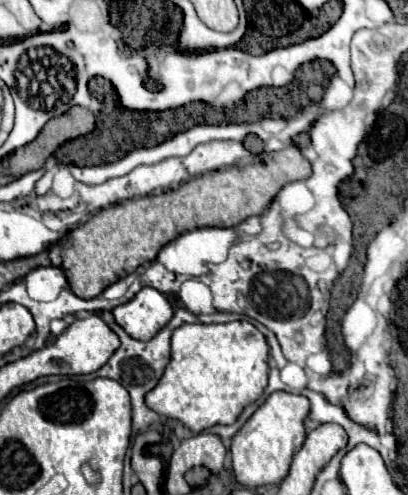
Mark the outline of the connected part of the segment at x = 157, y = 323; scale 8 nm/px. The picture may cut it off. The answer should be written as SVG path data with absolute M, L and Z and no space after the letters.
M141 288L139 294L113 308L115 322L135 340L151 340L155 332L167 324L173 316L169 300L155 288Z

